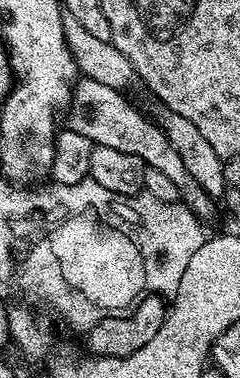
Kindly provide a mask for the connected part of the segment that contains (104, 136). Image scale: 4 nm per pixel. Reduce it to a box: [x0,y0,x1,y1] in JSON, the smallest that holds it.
[66,78,217,222]

